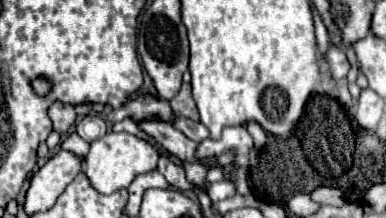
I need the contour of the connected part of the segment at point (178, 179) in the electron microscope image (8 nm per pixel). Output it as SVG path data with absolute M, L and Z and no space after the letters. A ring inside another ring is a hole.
M161 155L161 157L159 157L157 171L159 171L167 181L169 181L171 187L181 189L181 191L185 191L185 189L193 189L191 183L185 179L185 171L183 171L183 167L171 163L171 159L169 159L167 155Z

